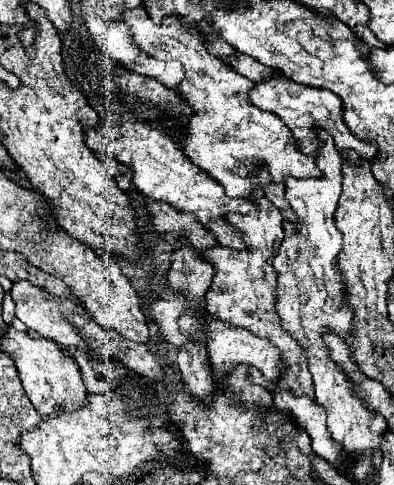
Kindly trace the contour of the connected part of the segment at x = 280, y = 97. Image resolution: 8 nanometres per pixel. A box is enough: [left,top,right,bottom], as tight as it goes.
[249,76,377,162]

